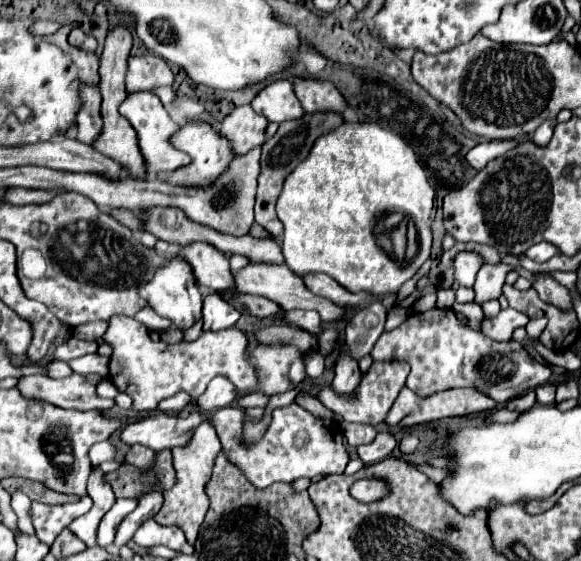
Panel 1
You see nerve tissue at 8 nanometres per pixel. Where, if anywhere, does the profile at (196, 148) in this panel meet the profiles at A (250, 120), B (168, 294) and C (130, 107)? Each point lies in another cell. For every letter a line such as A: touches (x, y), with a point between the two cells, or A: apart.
A: touches (231, 143)
B: apart
C: touches (176, 149)

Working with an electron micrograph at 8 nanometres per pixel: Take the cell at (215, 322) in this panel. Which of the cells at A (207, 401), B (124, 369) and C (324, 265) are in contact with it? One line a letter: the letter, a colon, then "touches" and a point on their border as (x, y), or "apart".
A: apart
B: touches (220, 329)
C: apart

